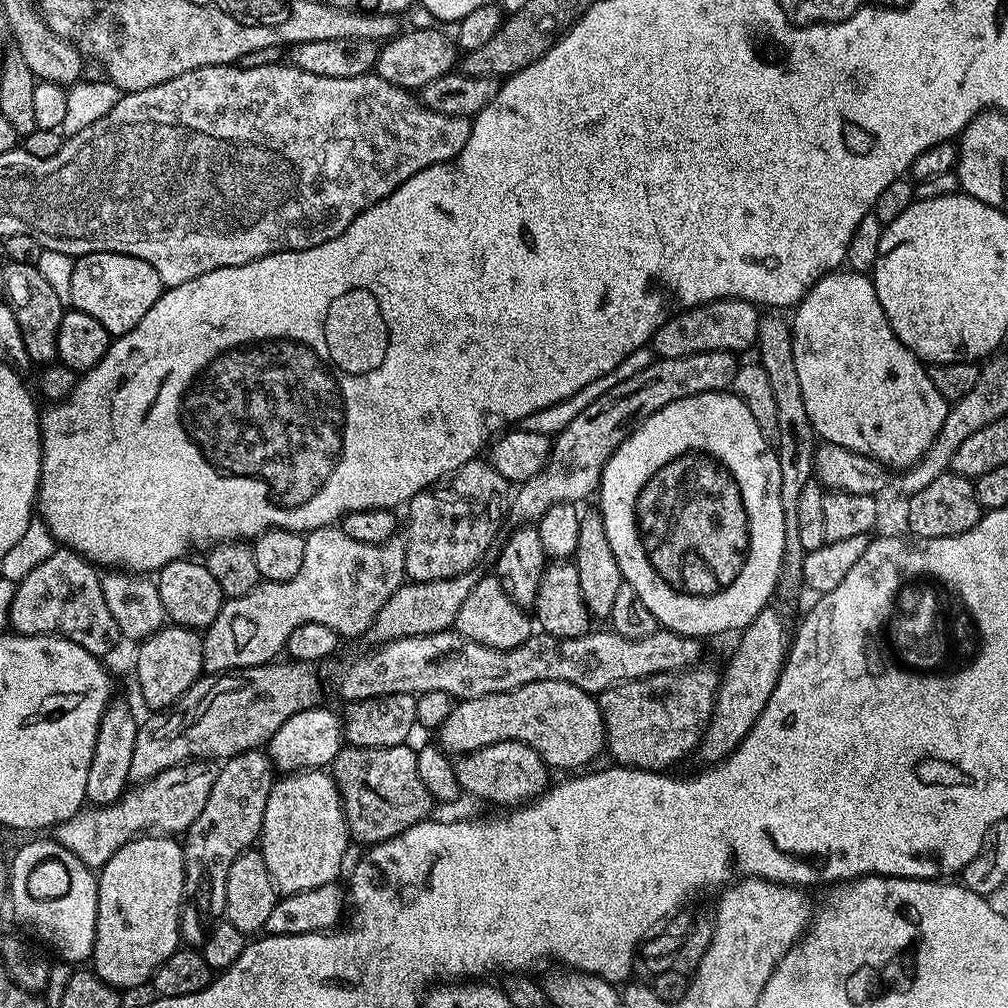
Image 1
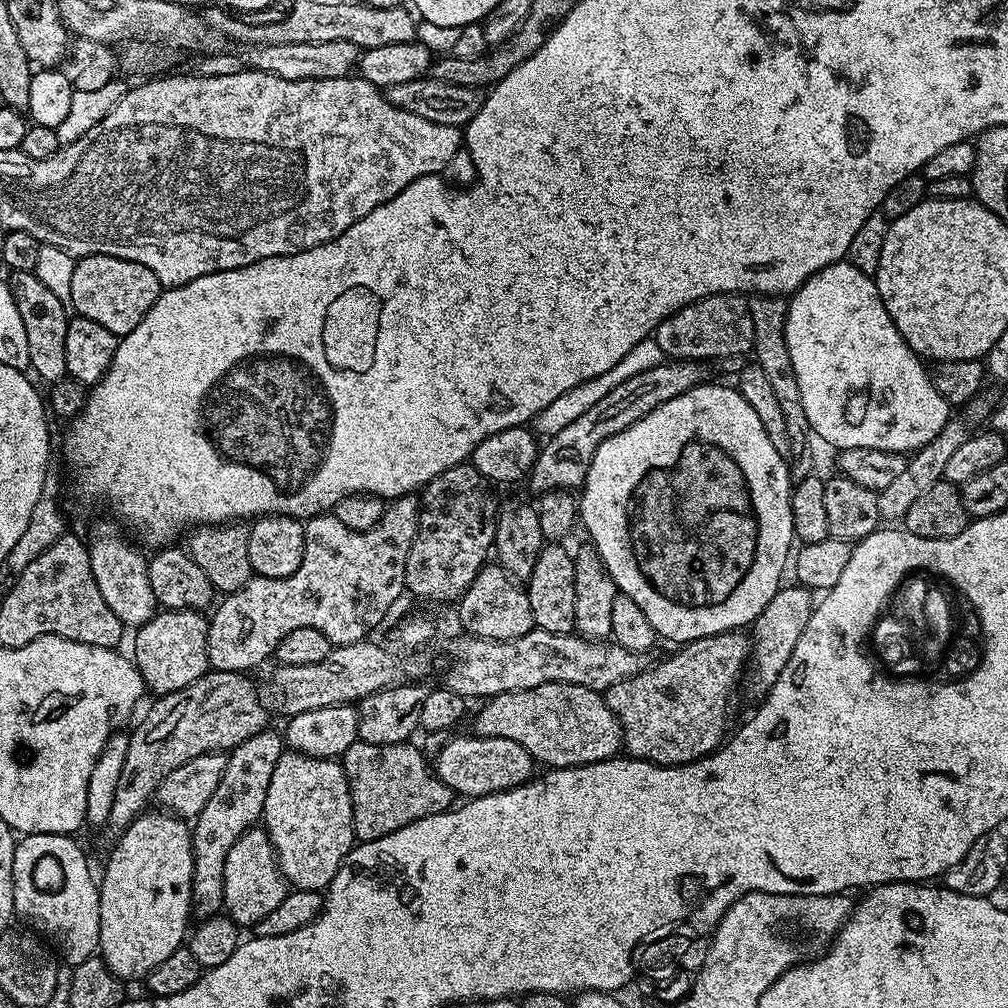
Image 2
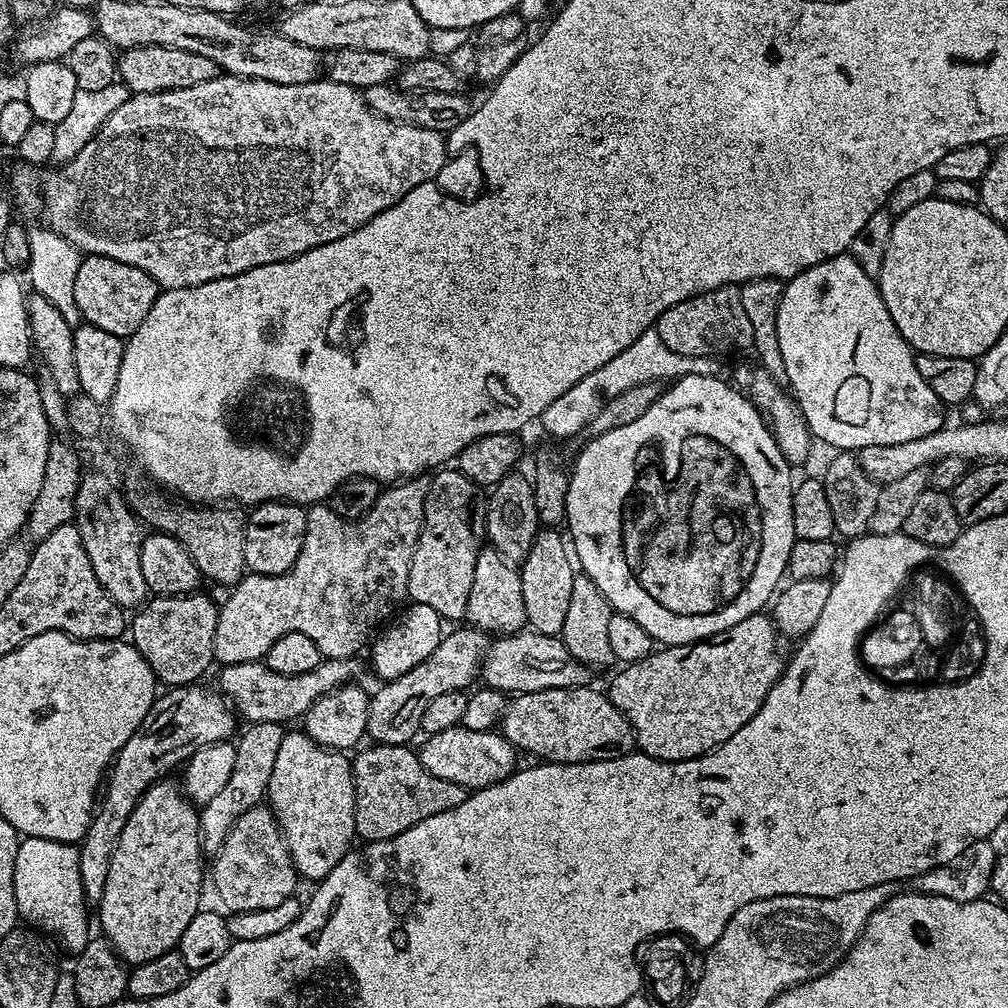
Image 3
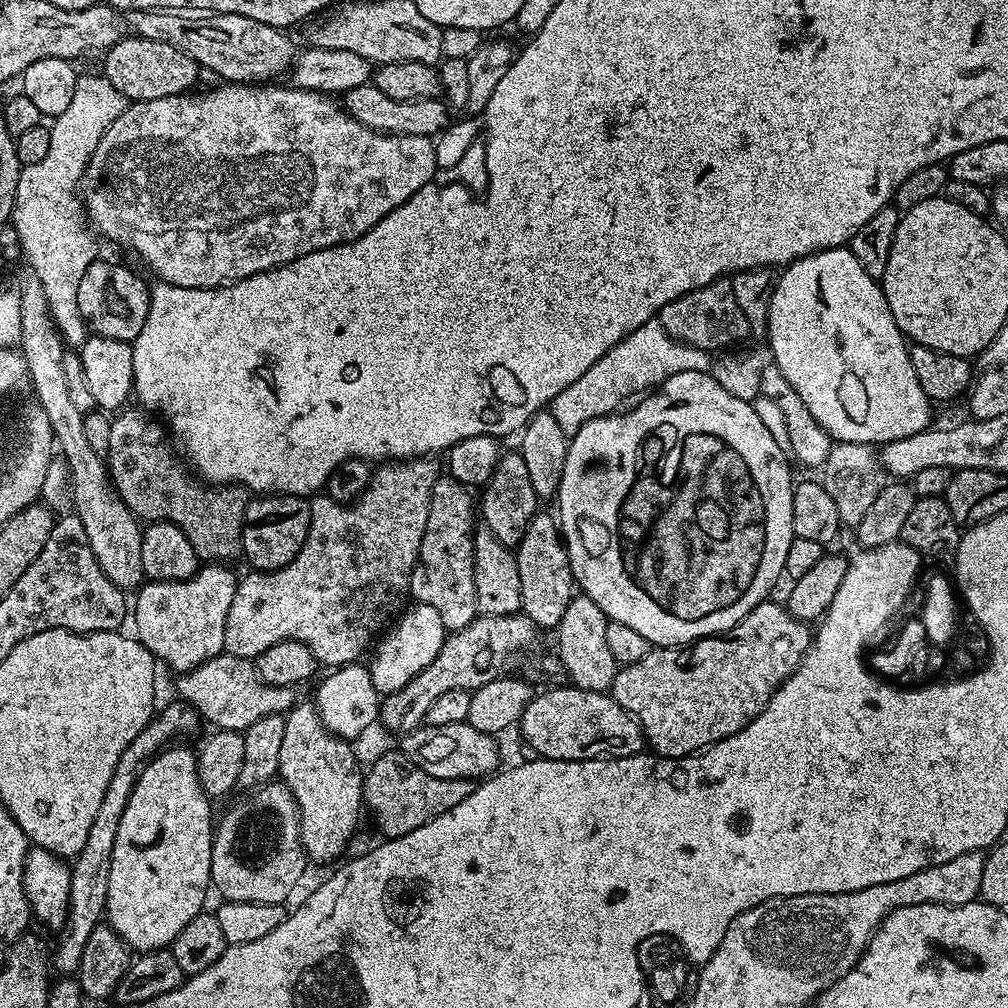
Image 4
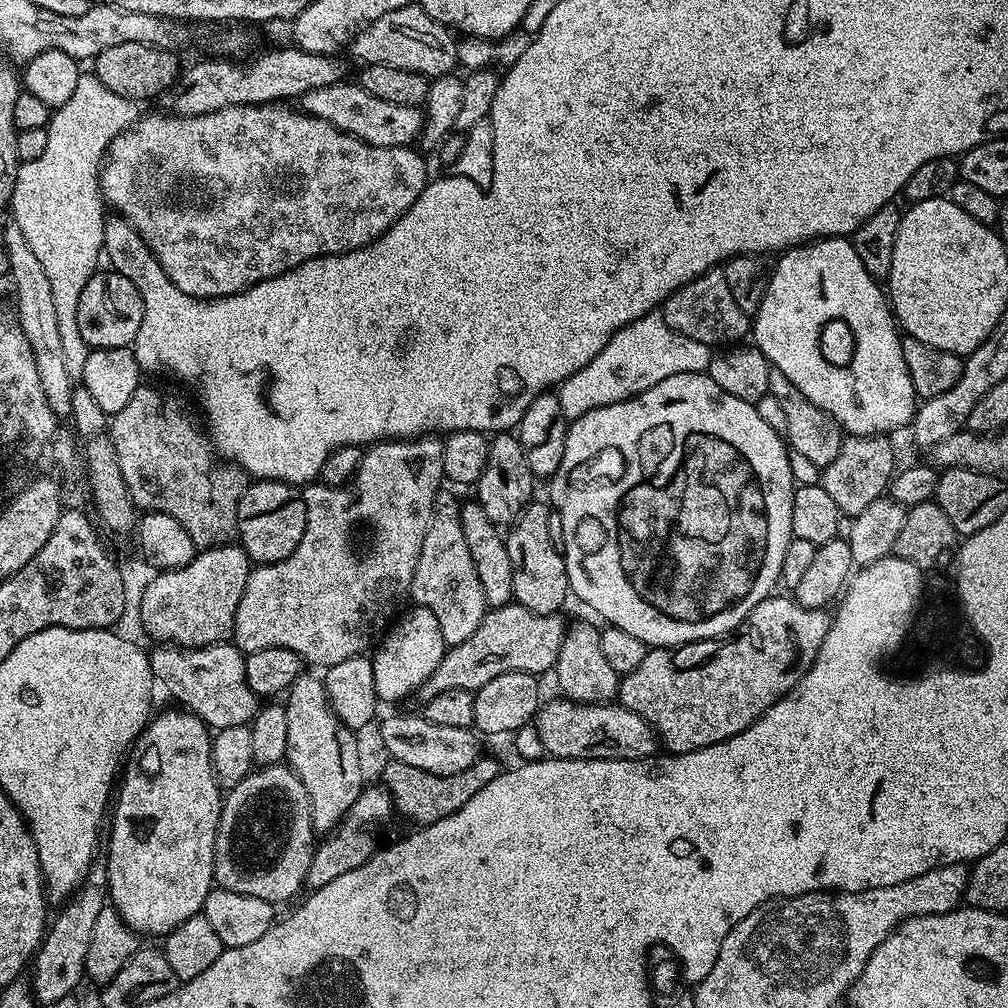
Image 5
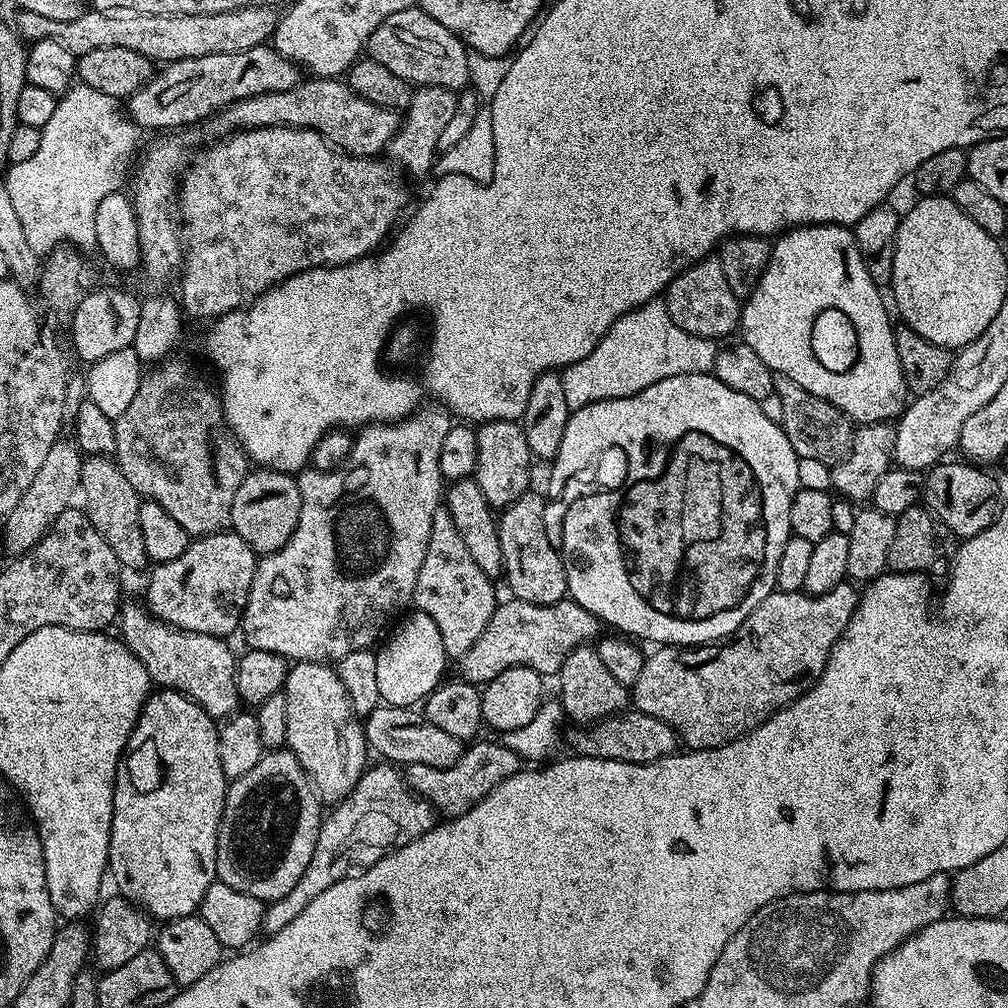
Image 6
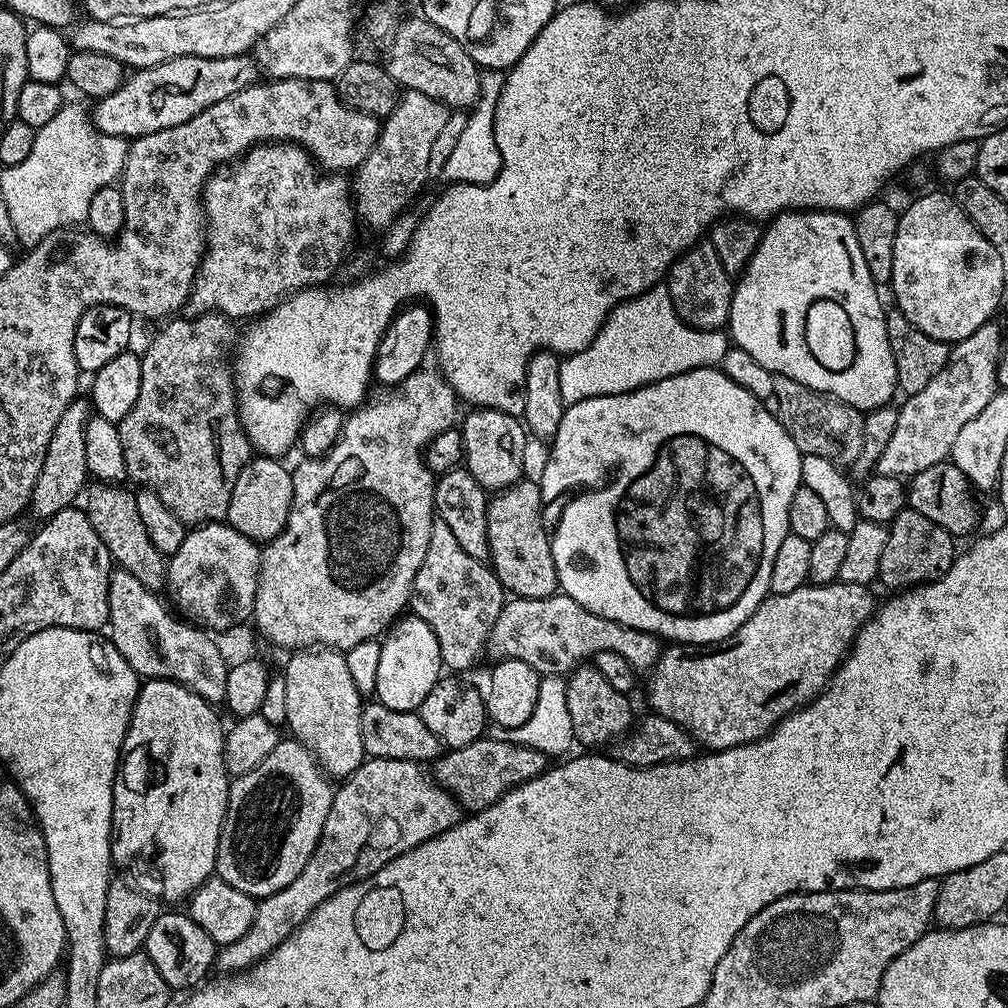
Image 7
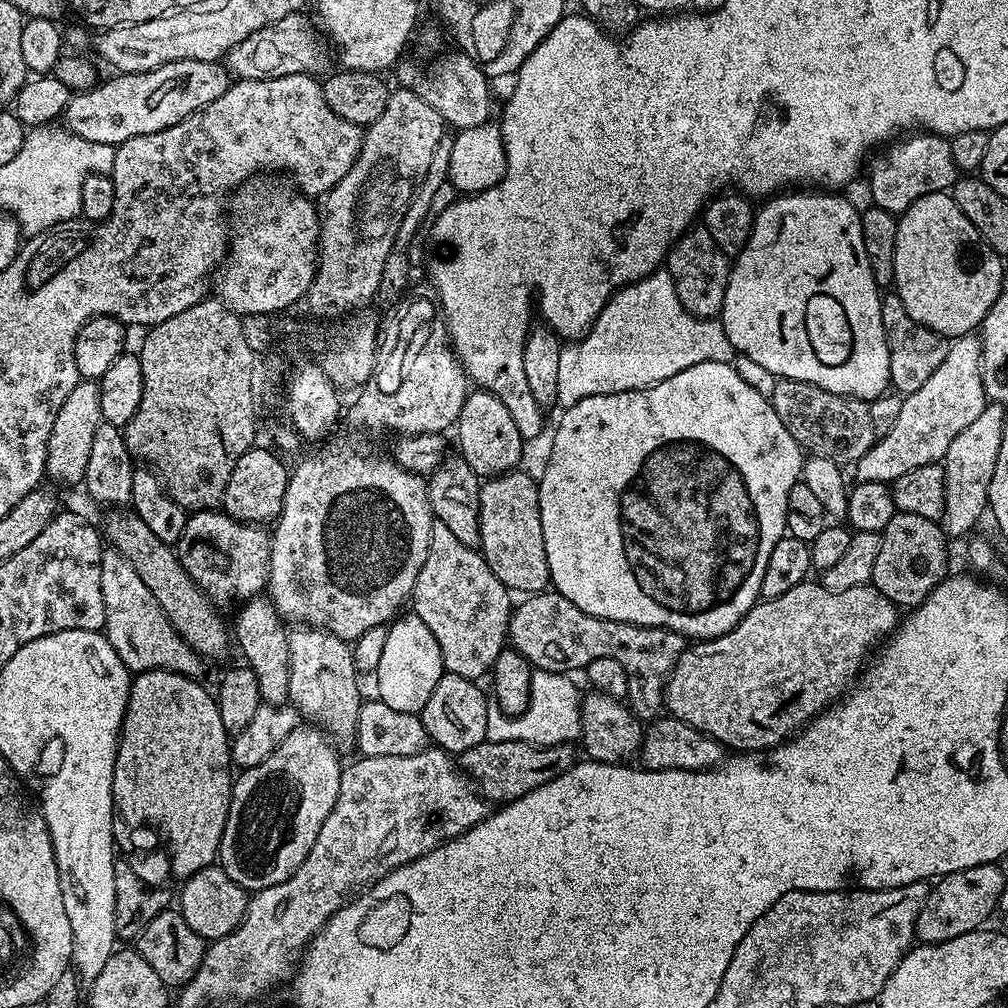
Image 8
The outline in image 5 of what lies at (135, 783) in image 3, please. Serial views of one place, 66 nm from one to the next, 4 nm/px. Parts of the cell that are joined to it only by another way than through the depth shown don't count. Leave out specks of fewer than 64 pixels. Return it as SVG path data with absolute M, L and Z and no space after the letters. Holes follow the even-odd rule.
M102 860L95 861L84 883L73 893L69 902L63 905L65 908L60 916L57 919L55 917L47 927L45 938L32 964L35 972L30 977L33 996L39 1005L47 1006L73 995L78 984L85 979L87 947L90 946L95 920L106 907L107 884L107 863Z

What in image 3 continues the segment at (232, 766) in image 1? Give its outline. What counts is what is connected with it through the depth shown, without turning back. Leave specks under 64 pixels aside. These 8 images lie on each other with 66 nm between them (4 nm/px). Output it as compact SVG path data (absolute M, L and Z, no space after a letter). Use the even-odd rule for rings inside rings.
M274 722L249 723L244 733L239 733L240 740L235 741L236 757L234 758L234 774L222 786L218 798L210 798L199 809L200 813L200 847L209 857L215 858L222 850L222 842L226 842L226 834L238 822L246 810L263 805L270 786L270 773L274 770L274 761L278 749L282 747L282 738L286 731L285 725Z

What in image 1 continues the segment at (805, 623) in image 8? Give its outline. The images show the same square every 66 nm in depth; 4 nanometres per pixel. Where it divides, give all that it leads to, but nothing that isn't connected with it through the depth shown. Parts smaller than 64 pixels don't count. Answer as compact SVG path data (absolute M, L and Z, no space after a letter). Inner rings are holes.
M693 666L687 670L678 672L659 672L653 676L647 676L641 680L627 680L624 684L616 684L613 688L607 688L605 692L599 693L598 703L600 713L604 719L604 739L606 741L607 755L612 755L617 765L626 768L645 768L647 772L658 772L661 770L671 769L671 764L679 762L683 756L688 756L692 751L699 749L702 744L704 729L708 727L708 719L712 716L712 707L716 705L716 691L720 688L721 673L716 672L712 668L704 668L705 666Z

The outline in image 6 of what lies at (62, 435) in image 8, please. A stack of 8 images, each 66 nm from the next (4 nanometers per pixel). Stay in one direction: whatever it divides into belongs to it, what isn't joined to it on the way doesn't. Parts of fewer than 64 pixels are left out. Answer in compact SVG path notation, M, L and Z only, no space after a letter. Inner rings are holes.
M67 439L57 440L56 445L46 454L38 474L34 474L34 482L30 482L30 490L22 494L18 506L10 510L6 522L2 526L4 532L4 548L9 557L23 556L42 539L54 526L58 514L62 514L73 503L72 495L77 495L80 486L80 461L82 453L75 443L66 442Z

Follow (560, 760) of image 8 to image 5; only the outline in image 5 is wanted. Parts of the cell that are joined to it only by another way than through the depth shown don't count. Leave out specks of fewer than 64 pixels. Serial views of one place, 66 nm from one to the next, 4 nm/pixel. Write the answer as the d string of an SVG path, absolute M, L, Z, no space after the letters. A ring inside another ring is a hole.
M488 754L481 755L470 765L465 772L459 772L453 776L435 776L426 770L418 770L418 766L406 766L406 762L389 759L384 768L383 787L387 788L392 795L392 807L397 813L400 812L408 820L413 820L413 825L423 826L433 824L466 806L482 786L494 782L494 778L502 771L494 757Z

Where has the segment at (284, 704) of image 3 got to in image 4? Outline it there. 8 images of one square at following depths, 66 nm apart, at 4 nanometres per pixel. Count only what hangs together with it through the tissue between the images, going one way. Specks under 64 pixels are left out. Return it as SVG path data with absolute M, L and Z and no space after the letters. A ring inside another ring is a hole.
M215 656L183 673L177 680L180 680L176 684L179 699L195 708L203 719L205 716L216 730L245 732L262 718L286 714L298 700L296 688L264 684L255 663L242 656Z

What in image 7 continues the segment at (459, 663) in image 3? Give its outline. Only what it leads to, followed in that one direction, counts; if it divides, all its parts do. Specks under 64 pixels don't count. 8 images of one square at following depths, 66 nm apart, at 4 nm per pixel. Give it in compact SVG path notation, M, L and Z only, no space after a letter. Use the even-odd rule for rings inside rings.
M557 594L546 598L509 599L490 632L486 652L496 662L521 659L544 676L564 676L569 670L591 661L602 650L622 654L637 673L644 674L655 668L662 644L651 632L634 630L610 618L602 618L586 610L586 606L578 606L574 598Z

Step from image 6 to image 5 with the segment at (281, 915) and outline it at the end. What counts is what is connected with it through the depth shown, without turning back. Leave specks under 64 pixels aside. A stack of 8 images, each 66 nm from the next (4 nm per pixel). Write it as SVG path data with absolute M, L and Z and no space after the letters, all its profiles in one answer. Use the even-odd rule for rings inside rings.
M383 786L365 787L363 792L358 794L354 806L350 806L347 814L341 818L340 823L323 837L324 840L315 845L310 862L310 870L306 881L309 889L315 890L326 886L326 882L334 882L334 878L346 874L362 866L381 847L380 839L388 828L388 823L394 817L392 807L392 795Z

